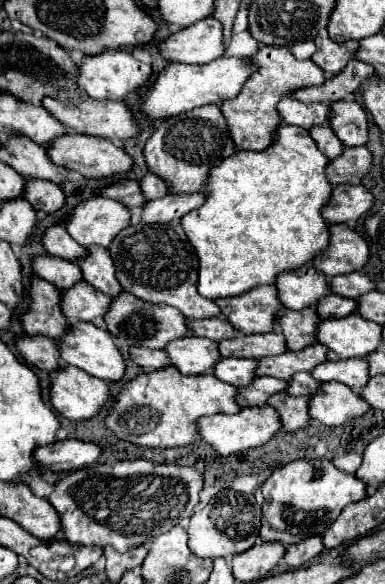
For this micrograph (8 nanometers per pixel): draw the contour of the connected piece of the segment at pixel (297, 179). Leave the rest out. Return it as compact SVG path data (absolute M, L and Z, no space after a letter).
M281 124L273 136L271 146L263 152L235 152L221 166L214 166L203 186L205 204L181 218L181 226L199 258L197 290L205 298L237 296L257 284L273 284L279 272L311 262L329 242L327 222L321 218L321 206L329 200L333 188L323 174L329 160L311 142L305 128Z

